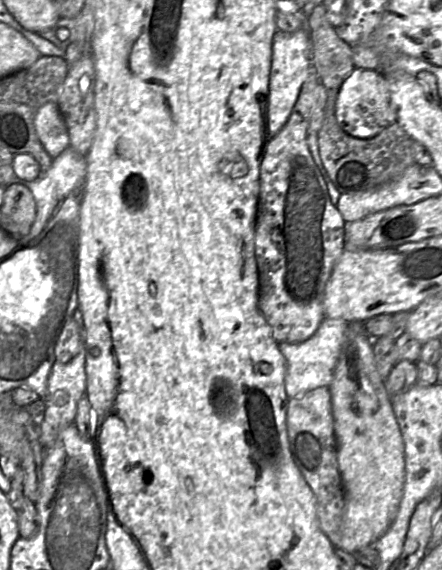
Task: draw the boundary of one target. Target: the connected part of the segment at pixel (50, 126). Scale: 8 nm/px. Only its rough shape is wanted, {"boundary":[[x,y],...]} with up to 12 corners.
{"boundary":[[55,102],[37,110],[34,127],[52,159],[70,146]]}

